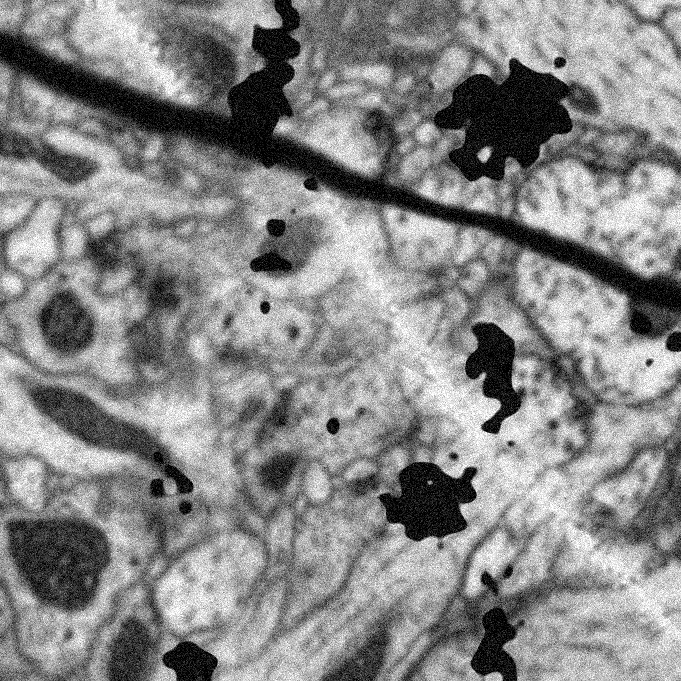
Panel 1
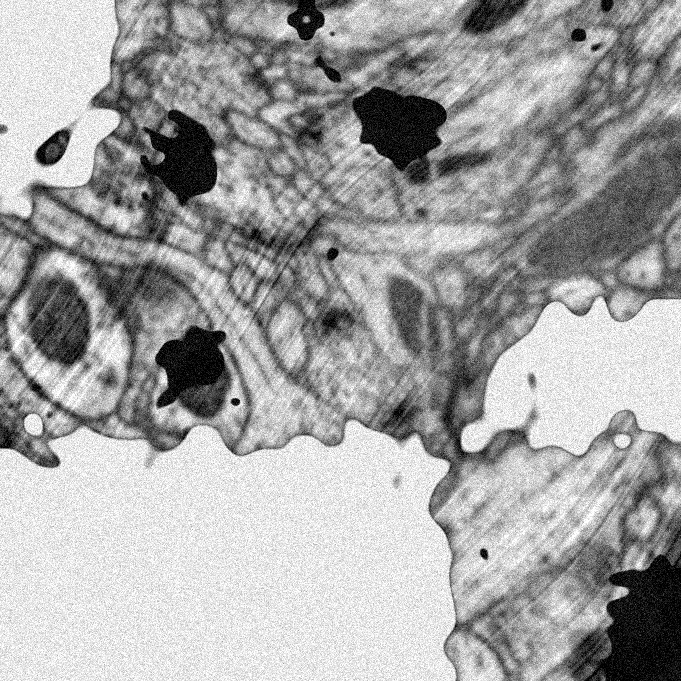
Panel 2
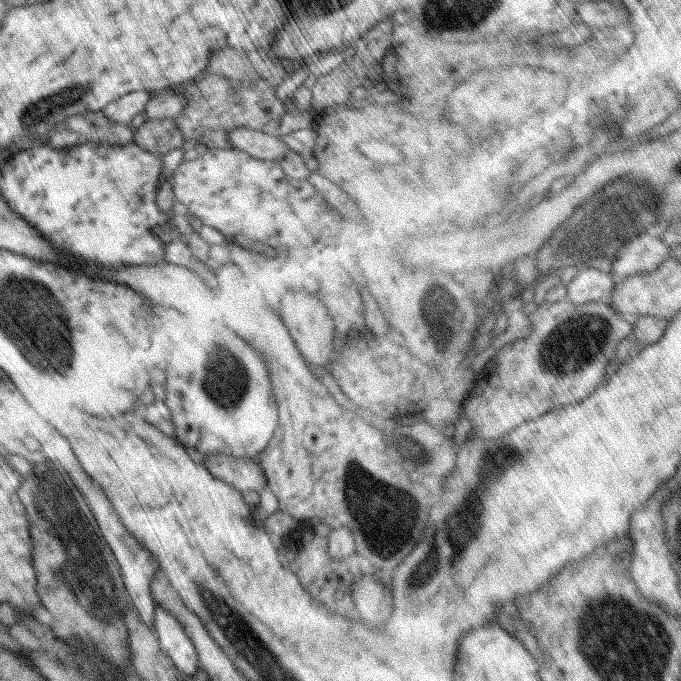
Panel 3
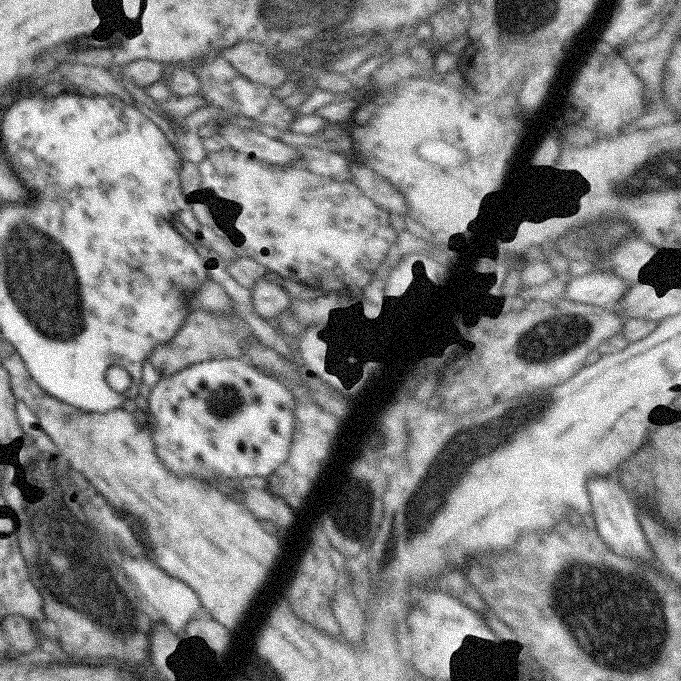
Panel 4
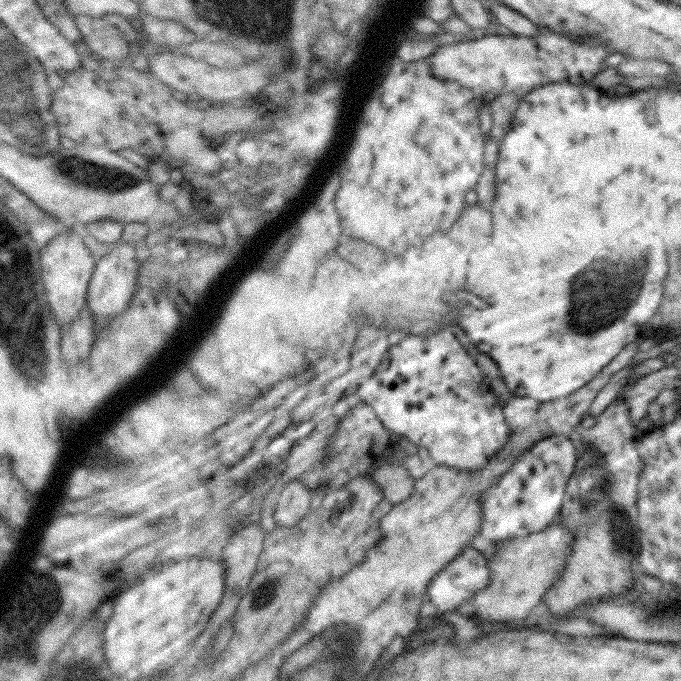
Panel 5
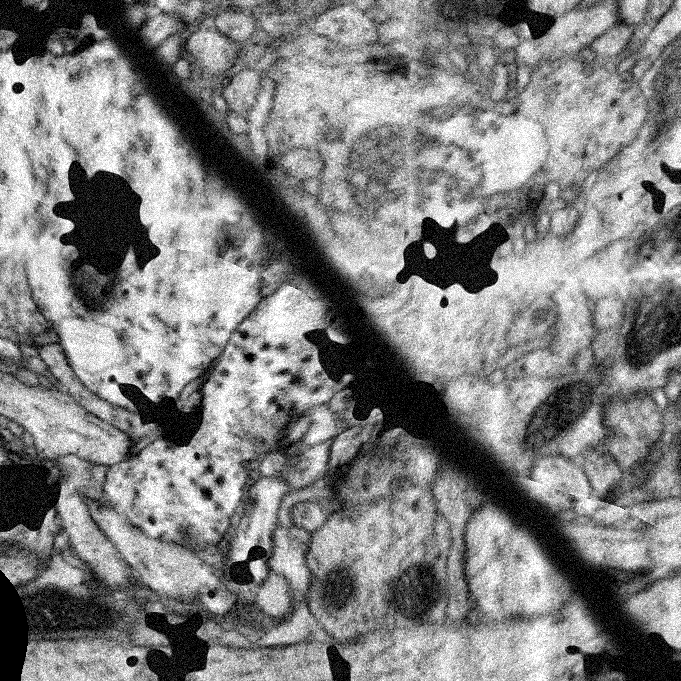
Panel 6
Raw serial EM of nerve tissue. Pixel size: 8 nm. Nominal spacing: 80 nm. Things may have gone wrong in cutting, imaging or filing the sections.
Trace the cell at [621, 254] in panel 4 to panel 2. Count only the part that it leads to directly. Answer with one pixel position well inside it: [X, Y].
[647, 268]

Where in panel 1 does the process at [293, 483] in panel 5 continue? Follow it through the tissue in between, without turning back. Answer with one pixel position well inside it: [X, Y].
[317, 483]

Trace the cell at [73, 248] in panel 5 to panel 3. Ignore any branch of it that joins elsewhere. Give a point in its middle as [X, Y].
[671, 288]

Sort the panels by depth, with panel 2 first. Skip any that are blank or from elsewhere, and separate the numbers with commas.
2, 3, 4, 1, 5, 6

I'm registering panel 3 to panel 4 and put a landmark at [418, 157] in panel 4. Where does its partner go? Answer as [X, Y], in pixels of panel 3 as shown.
[357, 154]

